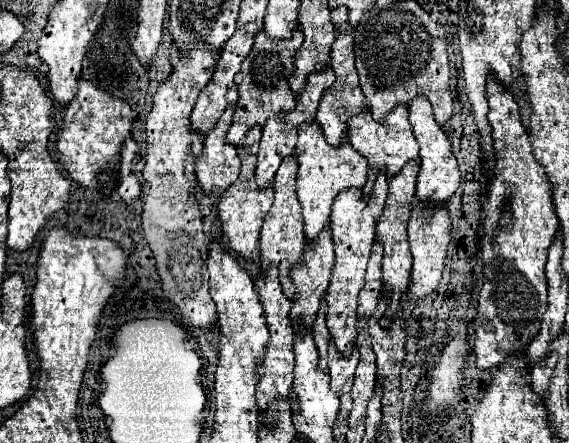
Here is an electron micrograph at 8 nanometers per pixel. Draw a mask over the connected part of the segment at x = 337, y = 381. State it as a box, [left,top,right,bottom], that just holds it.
[328,342,358,394]

